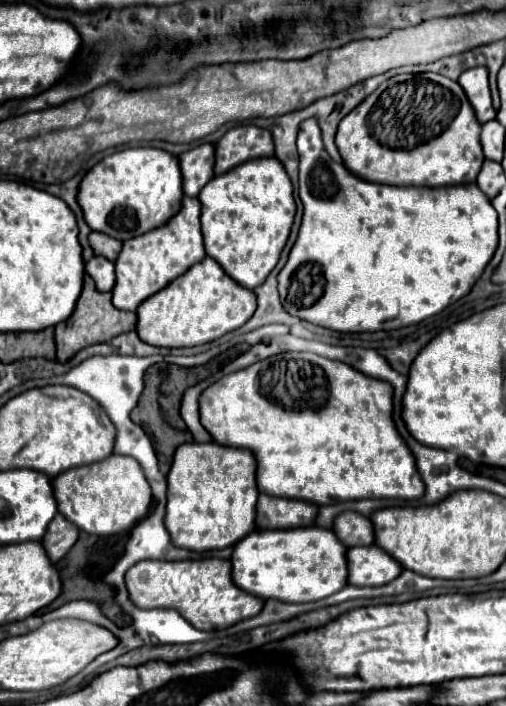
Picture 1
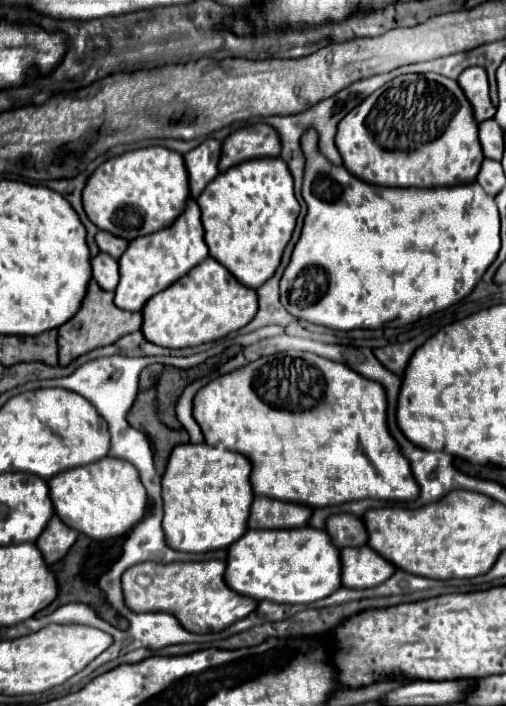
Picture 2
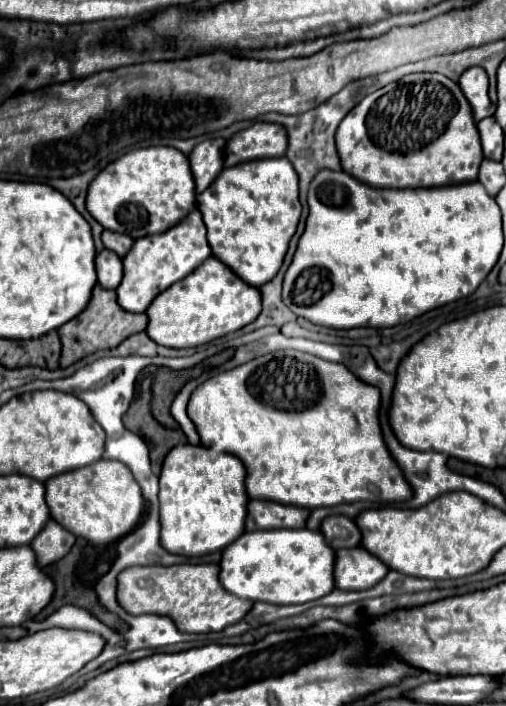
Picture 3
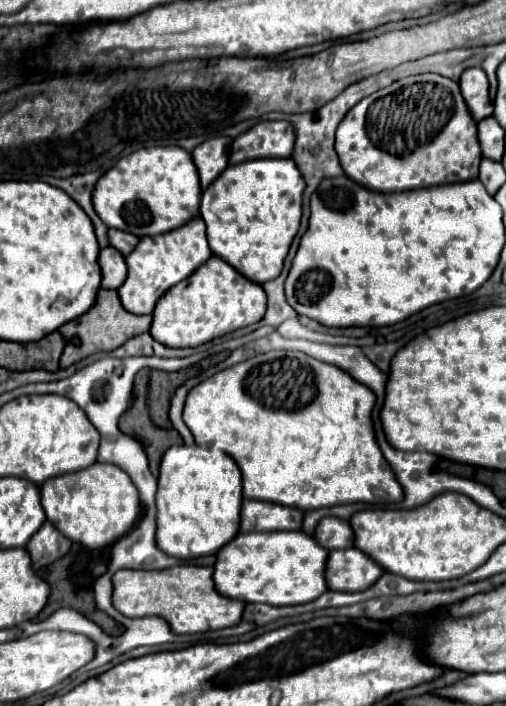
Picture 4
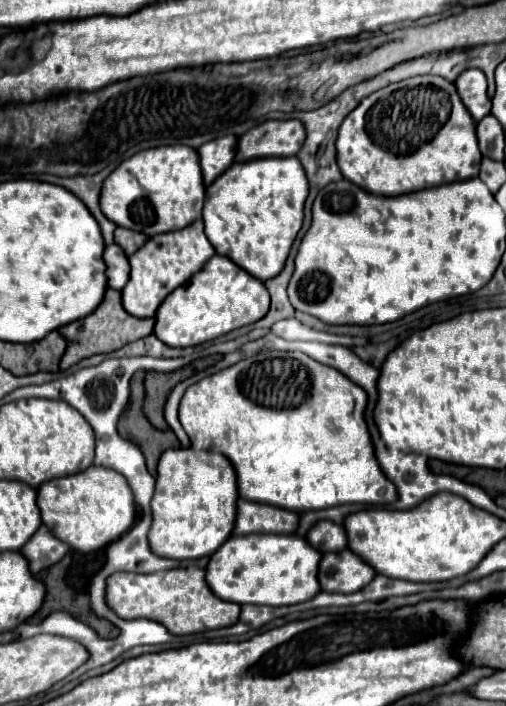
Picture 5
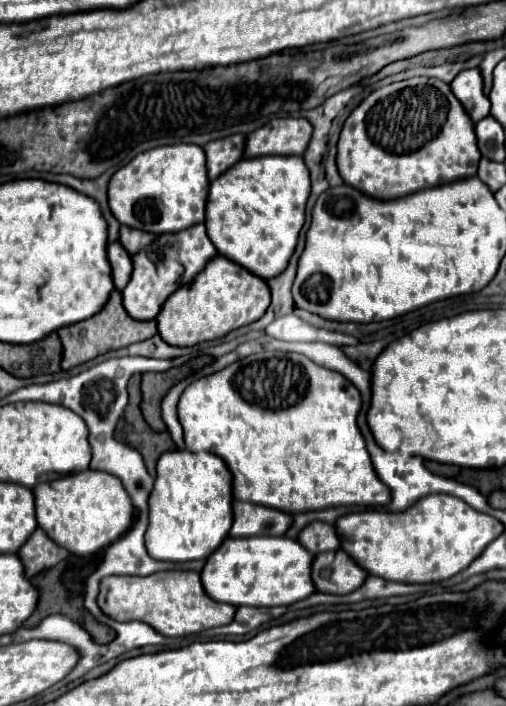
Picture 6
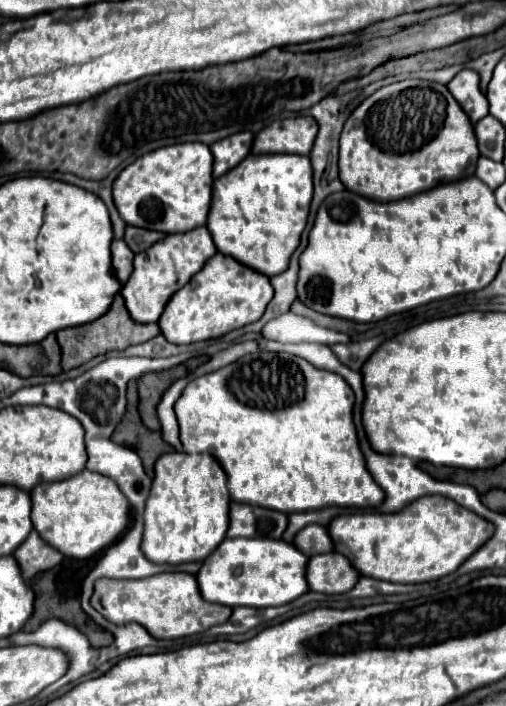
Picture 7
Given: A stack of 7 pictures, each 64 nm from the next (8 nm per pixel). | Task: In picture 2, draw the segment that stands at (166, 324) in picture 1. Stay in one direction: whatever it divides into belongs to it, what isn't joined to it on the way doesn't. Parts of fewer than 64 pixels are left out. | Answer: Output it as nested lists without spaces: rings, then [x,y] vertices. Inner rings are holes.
[[[206,258],[194,266],[186,276],[176,280],[164,292],[152,296],[142,308],[144,338],[164,348],[200,346],[224,338],[226,334],[242,328],[256,314],[256,292],[236,282],[228,270],[214,258]]]

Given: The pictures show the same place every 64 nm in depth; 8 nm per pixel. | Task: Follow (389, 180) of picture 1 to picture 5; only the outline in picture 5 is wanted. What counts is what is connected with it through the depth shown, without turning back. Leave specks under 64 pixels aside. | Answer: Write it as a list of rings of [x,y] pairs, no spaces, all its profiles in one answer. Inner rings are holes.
[[[414,76],[366,96],[340,124],[336,150],[342,176],[366,192],[380,196],[400,196],[414,190],[476,178],[482,160],[476,140],[476,120],[462,104],[454,82],[444,80],[442,76]]]

